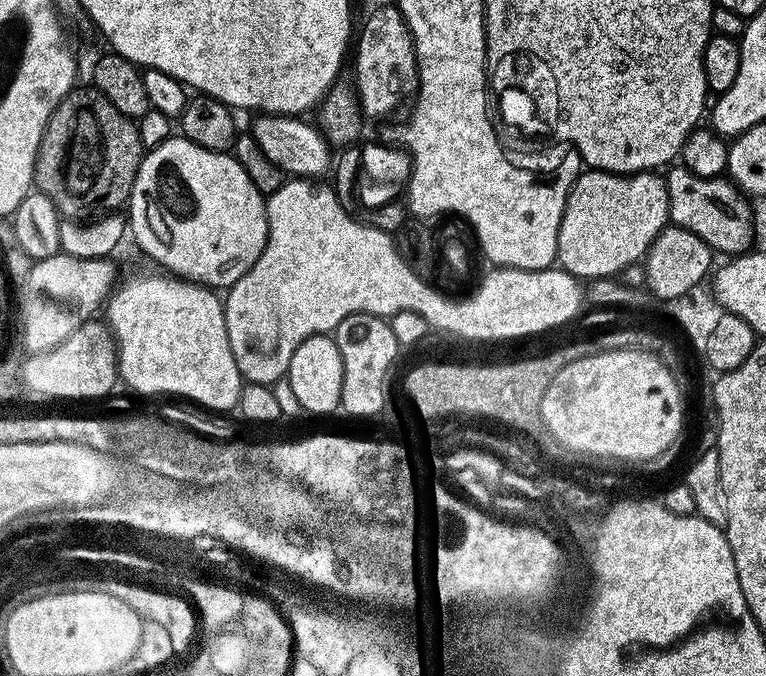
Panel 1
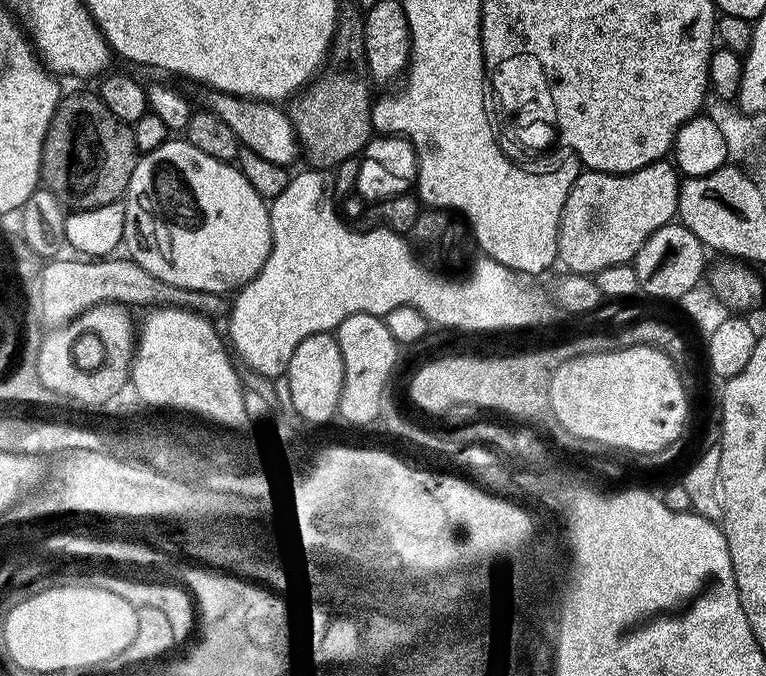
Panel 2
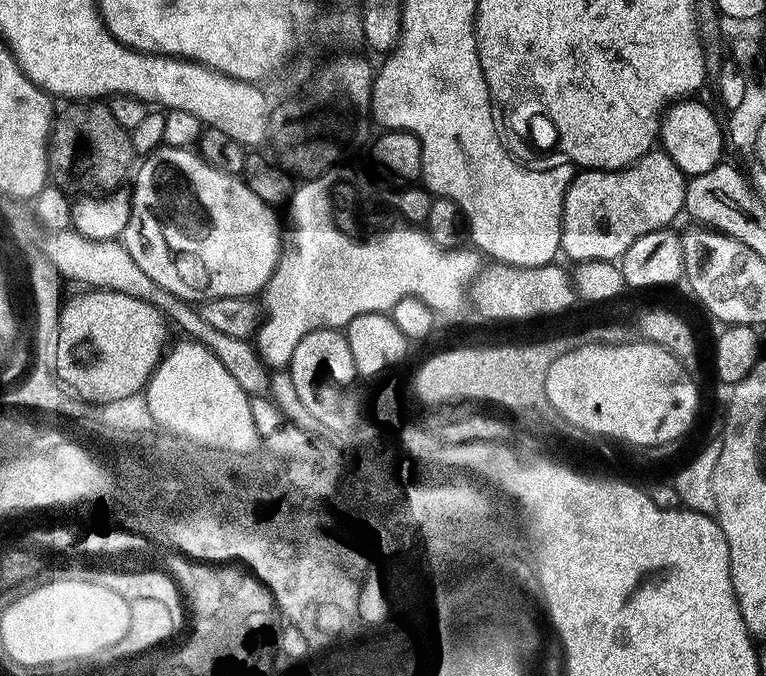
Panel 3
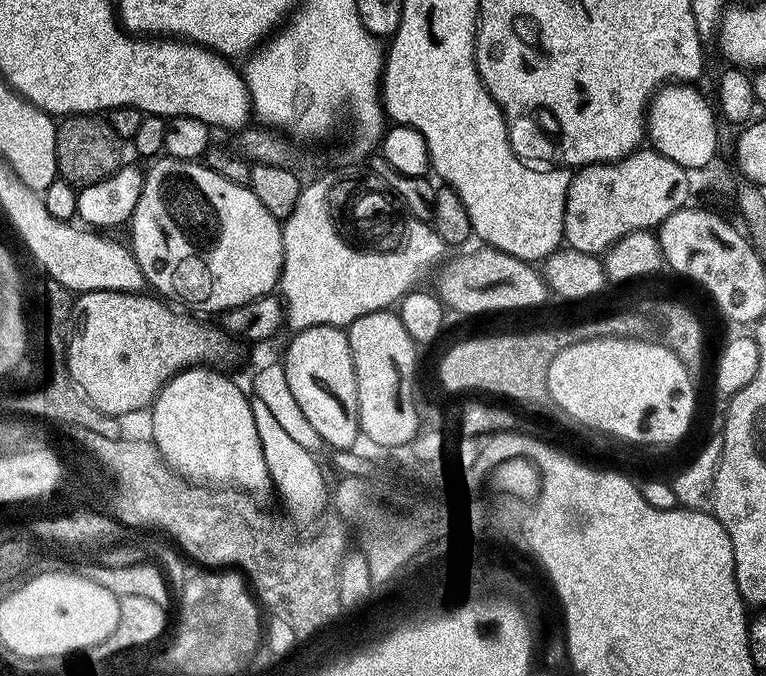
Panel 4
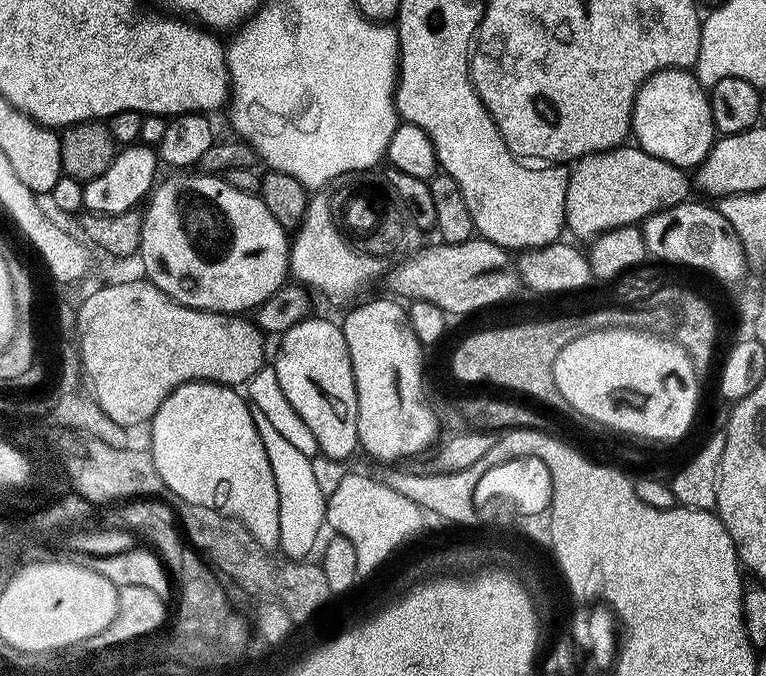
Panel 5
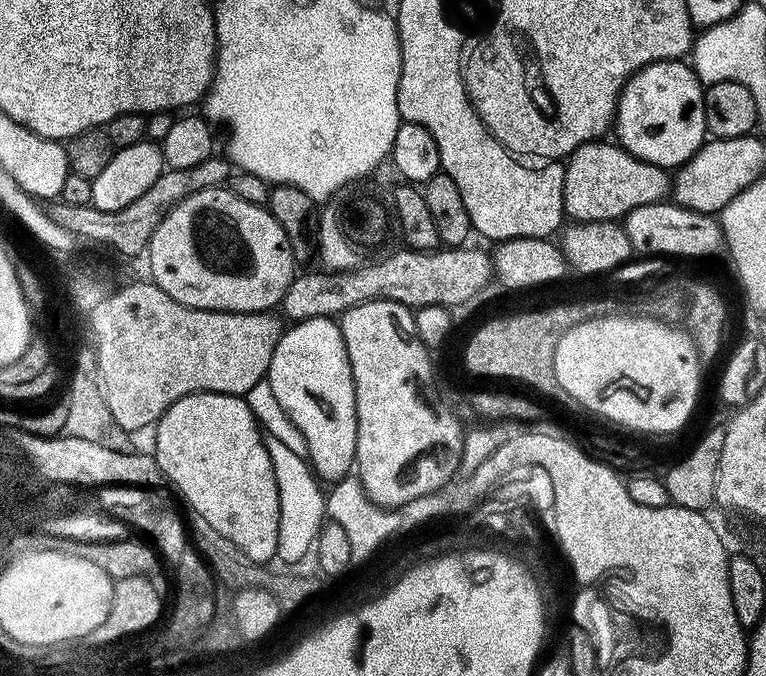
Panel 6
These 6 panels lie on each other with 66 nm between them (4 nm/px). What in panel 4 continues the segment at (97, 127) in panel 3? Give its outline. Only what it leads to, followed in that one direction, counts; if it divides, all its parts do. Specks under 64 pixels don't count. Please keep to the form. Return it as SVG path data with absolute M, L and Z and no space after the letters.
M103 115L63 117L56 126L56 170L59 179L79 190L86 186L94 186L94 182L110 178L110 174L114 174L122 167L120 147L120 136L114 134Z

